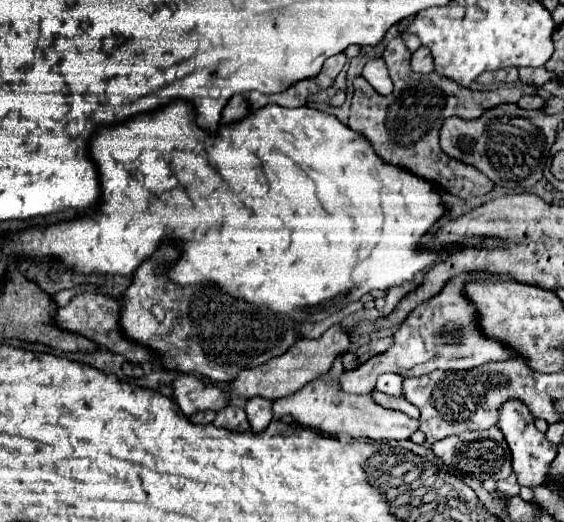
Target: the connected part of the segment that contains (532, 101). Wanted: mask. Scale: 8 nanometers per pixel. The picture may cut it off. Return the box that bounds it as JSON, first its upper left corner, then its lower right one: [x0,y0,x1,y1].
[518,95,544,109]

